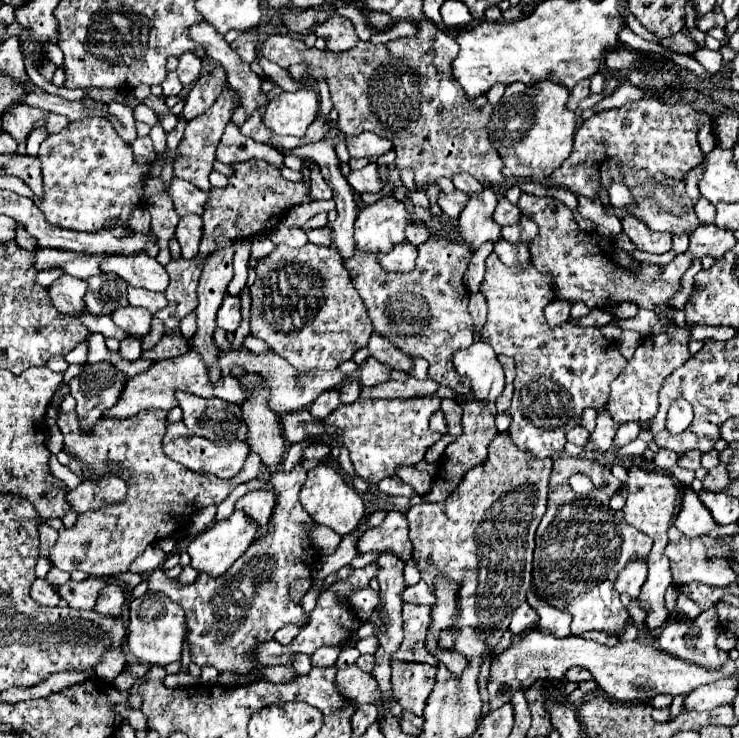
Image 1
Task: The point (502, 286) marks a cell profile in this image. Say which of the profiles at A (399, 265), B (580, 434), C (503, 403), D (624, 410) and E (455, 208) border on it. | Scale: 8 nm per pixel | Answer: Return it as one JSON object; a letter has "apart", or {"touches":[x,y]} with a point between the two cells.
{"A":"apart","B":{"touches":[568,430]},"C":{"touches":[511,398]},"D":{"touches":[613,380]},"E":"apart"}

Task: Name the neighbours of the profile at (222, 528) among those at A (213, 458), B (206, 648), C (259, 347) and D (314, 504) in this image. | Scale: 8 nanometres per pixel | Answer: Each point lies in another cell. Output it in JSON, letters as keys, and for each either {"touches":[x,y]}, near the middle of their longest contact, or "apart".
{"A":"apart","B":{"touches":[231,564]},"C":"apart","D":"apart"}

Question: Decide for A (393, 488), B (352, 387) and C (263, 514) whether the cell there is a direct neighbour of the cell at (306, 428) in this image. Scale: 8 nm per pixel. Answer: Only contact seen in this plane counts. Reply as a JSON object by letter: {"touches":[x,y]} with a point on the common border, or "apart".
{"A":{"touches":[384,477]},"B":{"touches":[350,402]},"C":"apart"}

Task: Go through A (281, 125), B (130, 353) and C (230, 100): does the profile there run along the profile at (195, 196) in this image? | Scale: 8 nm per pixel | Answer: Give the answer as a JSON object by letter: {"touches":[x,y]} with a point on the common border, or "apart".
{"A":"apart","B":"apart","C":{"touches":[191,183]}}

